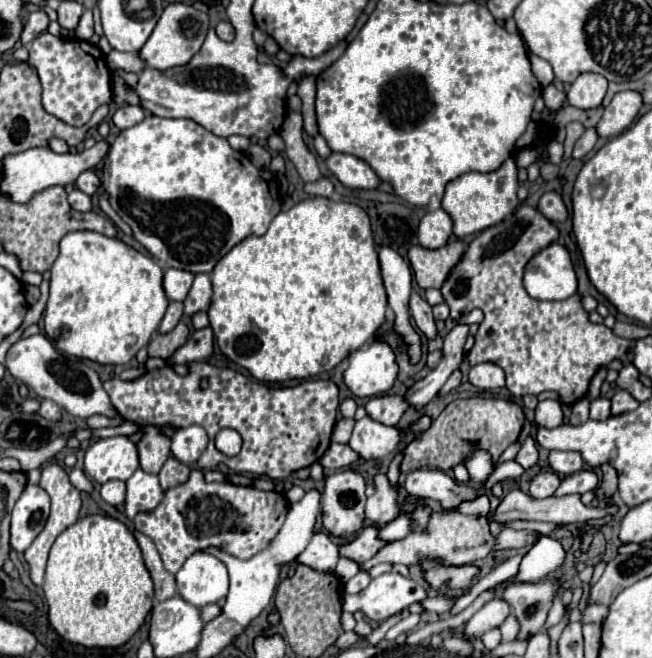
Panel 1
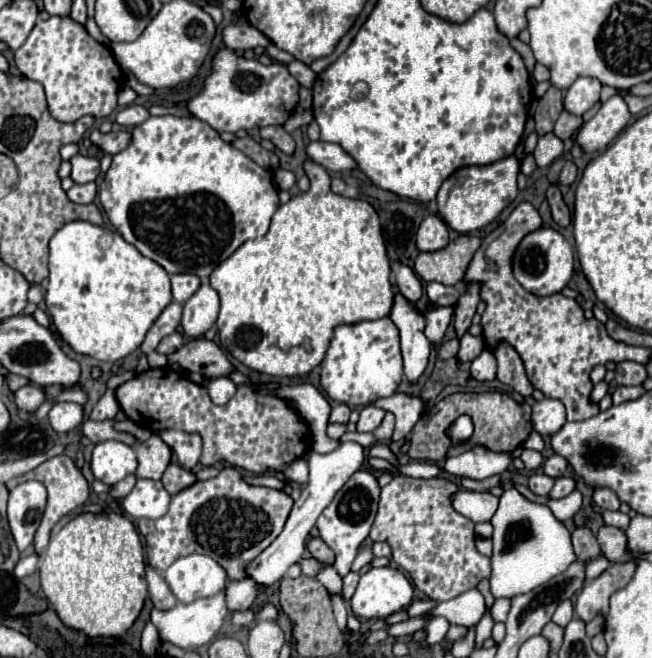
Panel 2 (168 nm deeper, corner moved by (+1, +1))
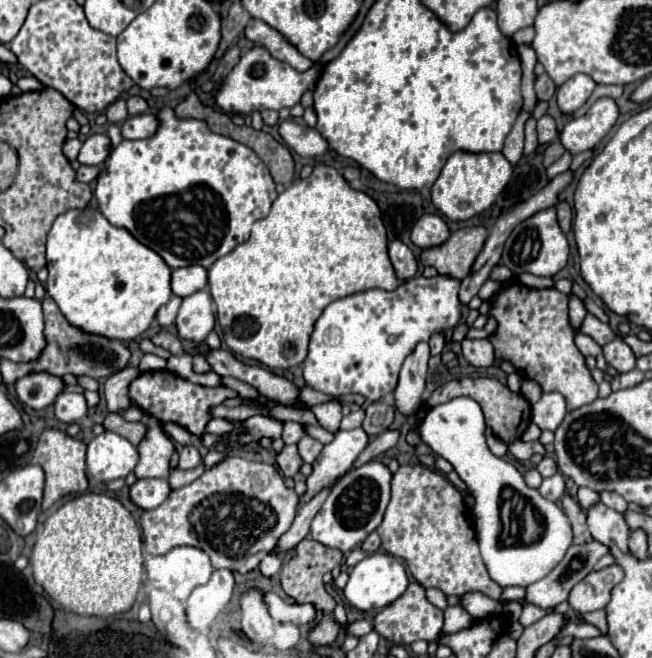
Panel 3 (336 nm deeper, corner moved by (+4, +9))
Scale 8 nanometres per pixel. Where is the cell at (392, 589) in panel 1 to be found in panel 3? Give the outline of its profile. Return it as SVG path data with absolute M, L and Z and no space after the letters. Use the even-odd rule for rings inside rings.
M373 553L353 567L343 593L345 593L347 601L353 607L357 607L359 611L373 611L373 609L383 609L383 607L391 605L395 599L399 599L405 593L407 585L409 585L409 579L407 579L403 563L399 559L395 559L387 553Z

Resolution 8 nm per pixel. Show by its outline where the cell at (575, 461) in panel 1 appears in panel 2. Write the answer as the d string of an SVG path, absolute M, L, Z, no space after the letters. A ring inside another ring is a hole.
M552 455L552 457L546 459L546 463L544 463L544 473L546 473L548 477L556 479L556 477L560 477L560 475L564 473L566 467L568 467L568 463L566 463L564 457L560 457L560 455Z

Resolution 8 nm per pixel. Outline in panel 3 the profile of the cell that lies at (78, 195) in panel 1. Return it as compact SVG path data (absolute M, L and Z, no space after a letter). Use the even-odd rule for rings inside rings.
M81 165L81 167L77 169L77 181L81 181L81 183L91 183L97 175L99 175L99 167Z

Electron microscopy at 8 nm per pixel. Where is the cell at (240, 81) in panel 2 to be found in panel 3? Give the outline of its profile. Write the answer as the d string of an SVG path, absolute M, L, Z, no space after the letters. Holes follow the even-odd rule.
M253 47L249 49L239 63L233 67L233 71L223 79L221 87L215 93L215 105L229 115L251 115L255 111L265 111L265 109L283 109L283 107L293 107L299 103L301 95L311 87L315 87L315 81L319 77L321 63L315 63L315 67L309 73L297 73L293 67L287 63L275 59L267 49L263 47Z

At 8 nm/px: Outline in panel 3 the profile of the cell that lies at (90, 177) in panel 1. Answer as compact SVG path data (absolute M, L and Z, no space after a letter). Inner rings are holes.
M91 135L83 143L77 161L81 165L101 165L109 155L109 137L107 135Z

